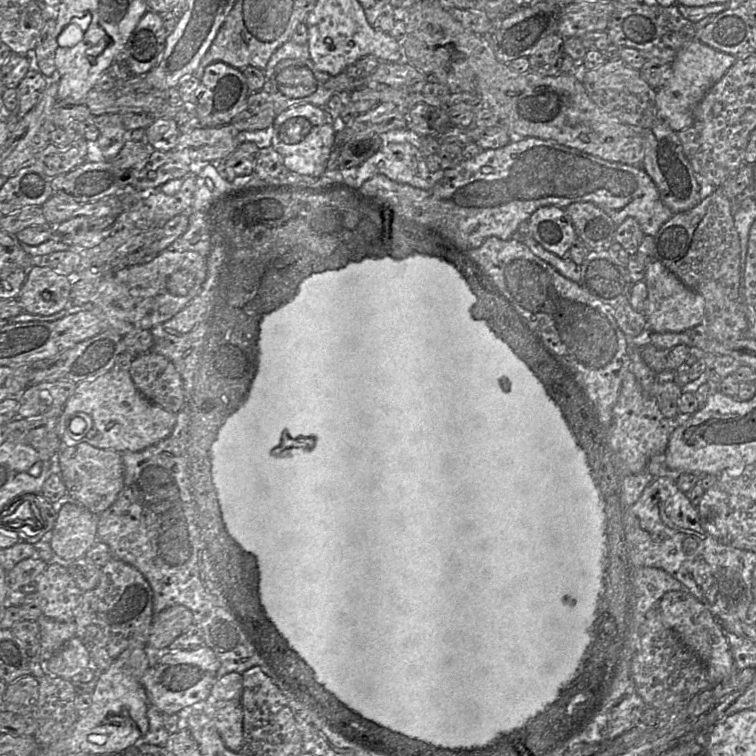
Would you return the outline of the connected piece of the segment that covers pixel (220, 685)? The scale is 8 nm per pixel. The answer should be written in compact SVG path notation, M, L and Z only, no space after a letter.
M228 673L216 680L202 703L202 712L212 722L225 746L241 753L243 747L242 675Z

